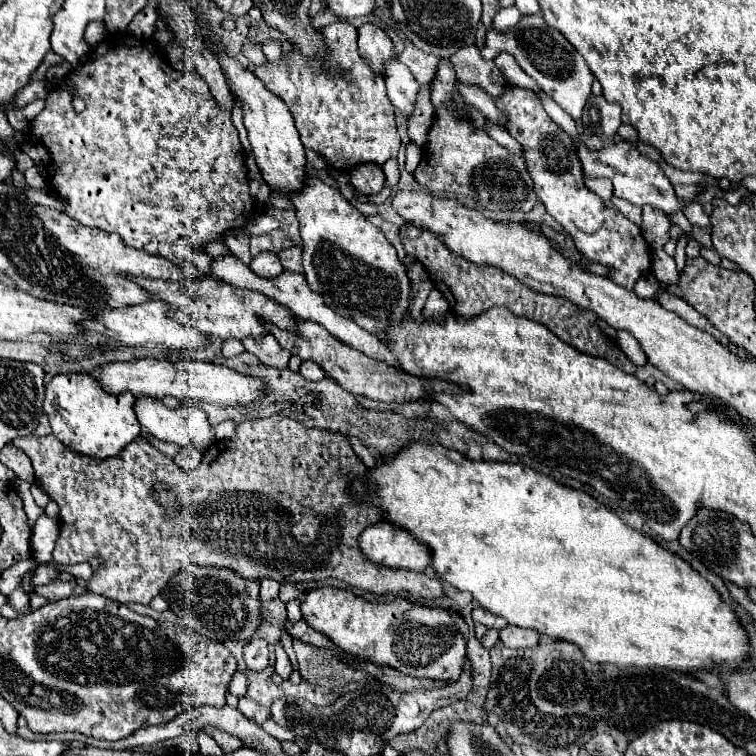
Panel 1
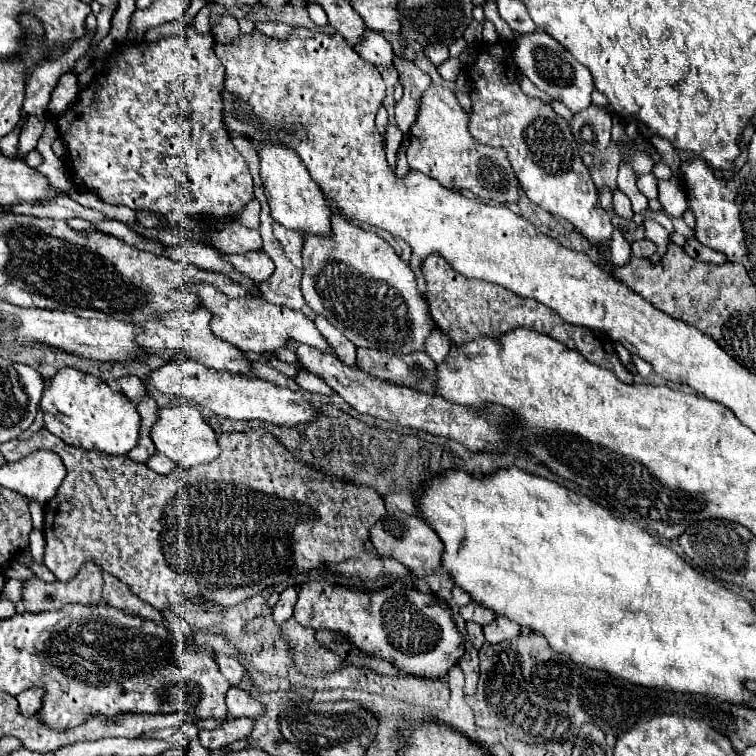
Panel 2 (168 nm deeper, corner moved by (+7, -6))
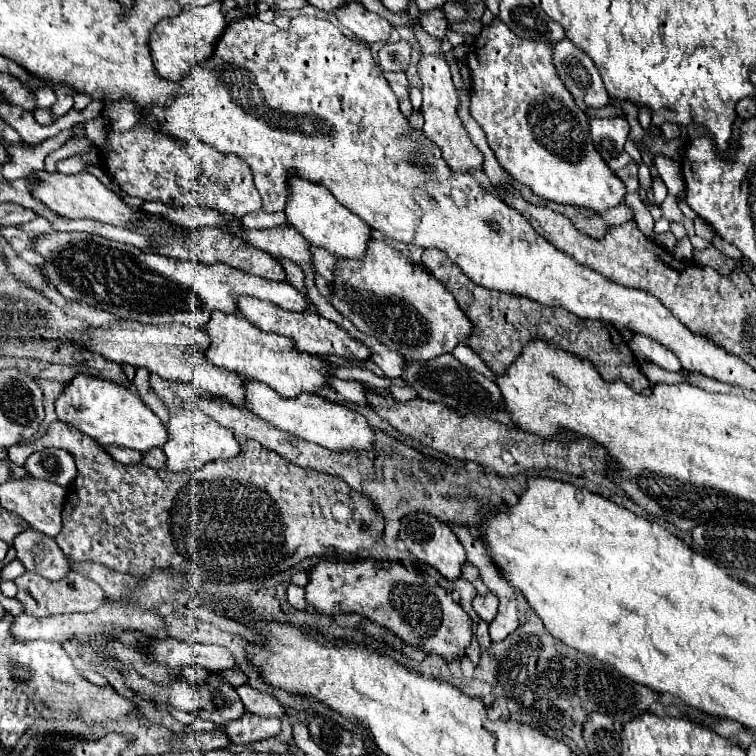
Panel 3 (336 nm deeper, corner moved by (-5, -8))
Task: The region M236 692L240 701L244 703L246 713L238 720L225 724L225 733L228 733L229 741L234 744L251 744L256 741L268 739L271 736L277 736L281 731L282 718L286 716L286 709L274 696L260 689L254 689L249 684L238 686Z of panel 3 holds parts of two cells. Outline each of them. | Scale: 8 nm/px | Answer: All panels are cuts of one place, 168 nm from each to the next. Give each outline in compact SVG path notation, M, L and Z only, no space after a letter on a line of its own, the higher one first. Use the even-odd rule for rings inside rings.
M249 684L238 686L236 692L240 701L244 703L245 710L249 713L260 715L264 718L283 718L286 716L286 709L274 696L260 689L254 689Z
M246 711L238 720L225 724L225 733L228 733L231 743L247 746L277 736L281 731L281 725L281 718L264 718Z

